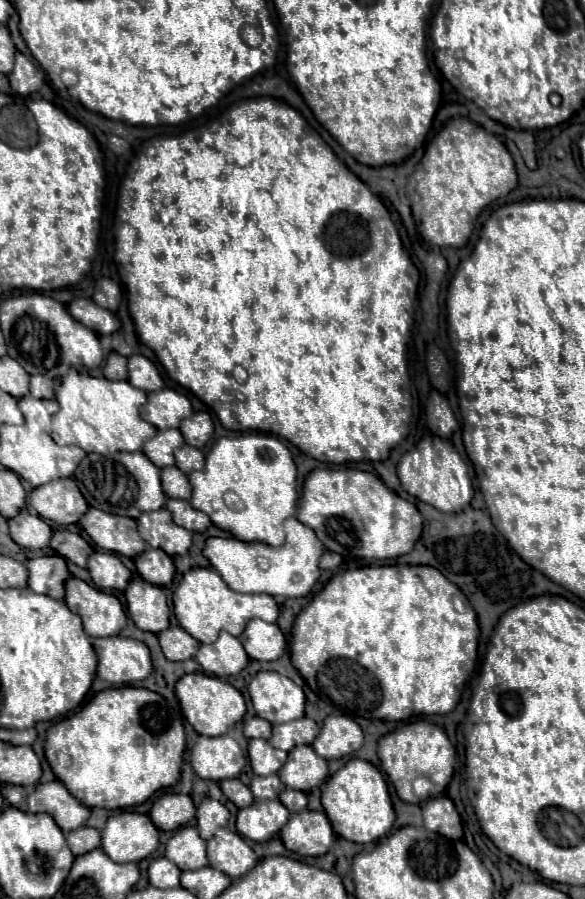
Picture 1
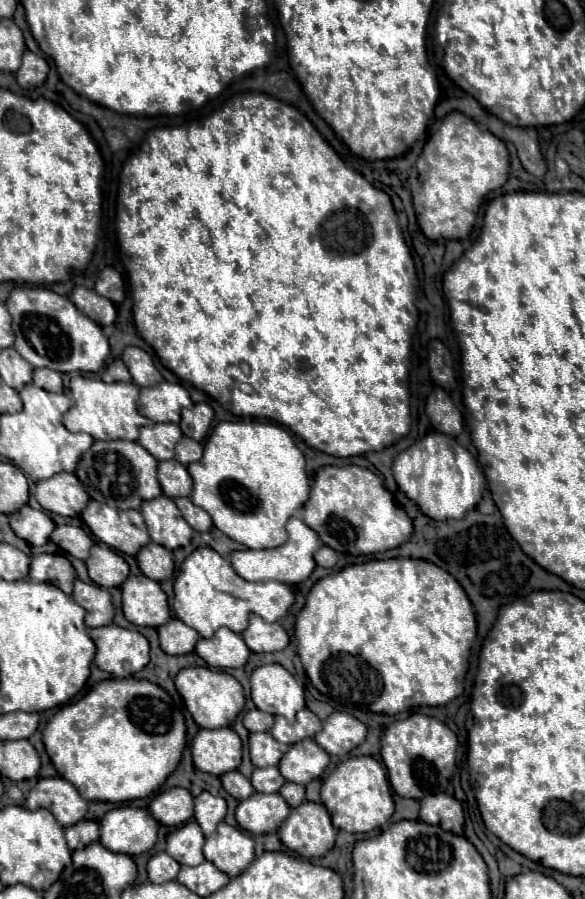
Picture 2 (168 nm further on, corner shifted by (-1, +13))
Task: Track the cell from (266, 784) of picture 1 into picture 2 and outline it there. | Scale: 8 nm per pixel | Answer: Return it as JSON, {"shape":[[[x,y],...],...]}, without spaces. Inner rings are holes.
{"shape":[[[269,766],[269,768],[255,768],[251,776],[251,784],[257,792],[279,792],[279,788],[285,784],[285,778],[281,776],[279,768]]]}

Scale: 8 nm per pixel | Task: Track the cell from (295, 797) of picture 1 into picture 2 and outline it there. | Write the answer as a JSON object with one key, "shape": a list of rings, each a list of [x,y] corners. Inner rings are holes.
{"shape":[[[285,782],[285,786],[281,786],[279,794],[285,798],[285,802],[289,802],[289,806],[299,806],[305,800],[305,786],[295,784],[295,782]]]}

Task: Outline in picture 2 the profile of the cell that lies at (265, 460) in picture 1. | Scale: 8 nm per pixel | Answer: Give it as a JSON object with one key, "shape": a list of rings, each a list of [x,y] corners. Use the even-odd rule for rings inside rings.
{"shape":[[[259,420],[219,422],[219,424],[213,428],[209,440],[205,442],[203,458],[201,458],[199,462],[189,464],[187,470],[189,470],[191,478],[193,478],[193,494],[191,494],[193,504],[195,504],[195,506],[201,506],[201,508],[213,518],[213,524],[215,524],[221,532],[225,532],[231,540],[241,542],[241,544],[245,544],[245,546],[249,546],[249,548],[275,548],[275,546],[283,544],[283,542],[287,540],[287,532],[285,532],[287,520],[289,520],[289,518],[307,502],[307,498],[309,498],[309,480],[307,480],[307,474],[305,474],[305,458],[303,458],[303,454],[301,454],[301,450],[297,448],[293,438],[287,434],[287,430],[275,422],[259,422]]]}

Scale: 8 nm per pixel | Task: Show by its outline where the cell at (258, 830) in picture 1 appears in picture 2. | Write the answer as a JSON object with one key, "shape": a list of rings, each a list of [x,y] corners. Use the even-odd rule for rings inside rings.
{"shape":[[[255,792],[253,796],[239,802],[235,818],[237,824],[253,834],[267,834],[277,832],[279,824],[287,818],[289,806],[281,798],[281,794],[261,794]]]}

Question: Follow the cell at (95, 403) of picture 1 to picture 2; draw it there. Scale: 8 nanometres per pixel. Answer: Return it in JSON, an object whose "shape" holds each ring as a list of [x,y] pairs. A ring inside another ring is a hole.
{"shape":[[[73,376],[69,382],[69,396],[75,404],[65,412],[63,424],[71,432],[85,432],[91,434],[95,440],[137,440],[139,428],[153,424],[137,410],[139,386],[135,386],[133,382],[109,384],[99,378]]]}

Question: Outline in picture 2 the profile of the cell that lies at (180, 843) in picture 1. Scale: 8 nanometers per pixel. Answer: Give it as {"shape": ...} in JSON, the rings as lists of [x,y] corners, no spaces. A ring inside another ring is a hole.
{"shape":[[[191,818],[167,836],[167,854],[179,864],[197,866],[205,860],[203,842],[205,836],[201,834],[201,826],[197,826],[197,822]]]}

